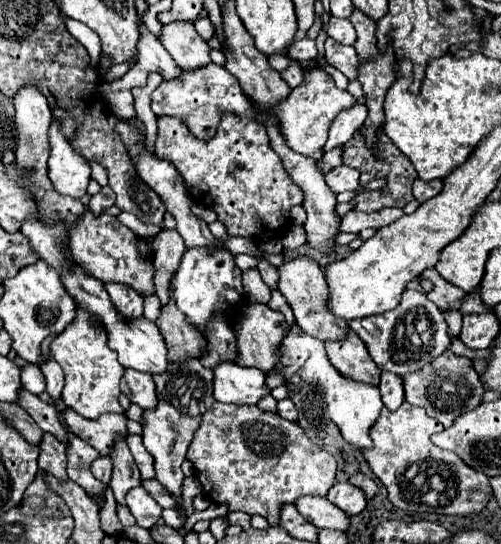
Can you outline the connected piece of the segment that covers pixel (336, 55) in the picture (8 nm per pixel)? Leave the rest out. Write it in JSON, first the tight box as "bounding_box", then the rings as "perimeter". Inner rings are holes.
{"bounding_box":[326,38,358,80],"perimeter":[[[326,38],[326,60],[328,64],[332,64],[334,68],[338,68],[348,80],[356,80],[358,70],[354,70],[354,66],[358,66],[358,58],[352,46],[344,46],[334,42],[332,38]]]}

